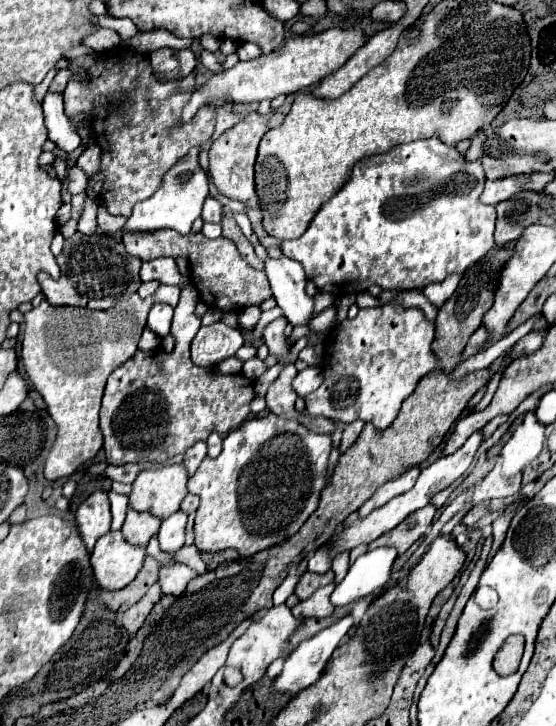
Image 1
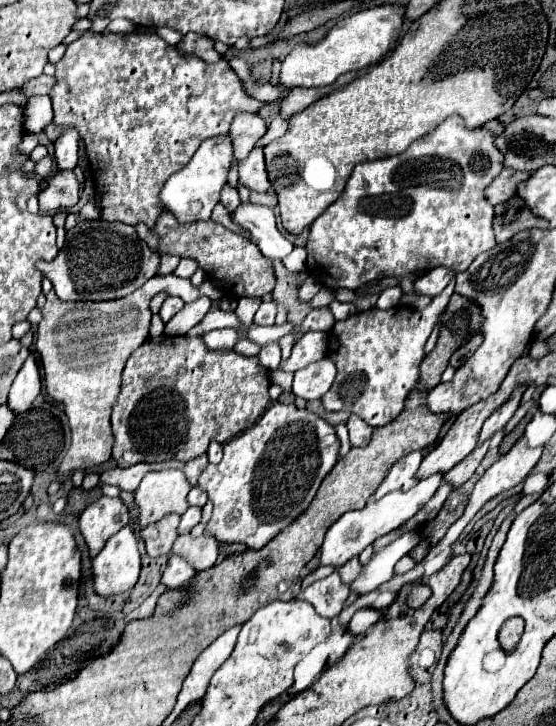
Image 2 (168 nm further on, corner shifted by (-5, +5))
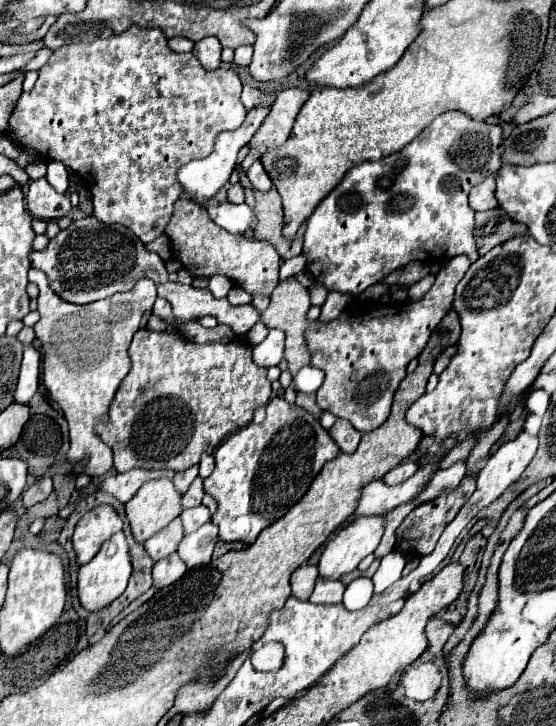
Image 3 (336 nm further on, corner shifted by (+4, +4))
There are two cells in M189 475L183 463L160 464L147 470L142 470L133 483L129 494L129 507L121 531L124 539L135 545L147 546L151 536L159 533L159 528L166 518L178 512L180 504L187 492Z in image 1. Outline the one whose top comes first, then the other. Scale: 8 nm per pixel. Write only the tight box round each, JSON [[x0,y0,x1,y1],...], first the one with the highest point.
[[129,463,189,521],[121,507,162,546]]

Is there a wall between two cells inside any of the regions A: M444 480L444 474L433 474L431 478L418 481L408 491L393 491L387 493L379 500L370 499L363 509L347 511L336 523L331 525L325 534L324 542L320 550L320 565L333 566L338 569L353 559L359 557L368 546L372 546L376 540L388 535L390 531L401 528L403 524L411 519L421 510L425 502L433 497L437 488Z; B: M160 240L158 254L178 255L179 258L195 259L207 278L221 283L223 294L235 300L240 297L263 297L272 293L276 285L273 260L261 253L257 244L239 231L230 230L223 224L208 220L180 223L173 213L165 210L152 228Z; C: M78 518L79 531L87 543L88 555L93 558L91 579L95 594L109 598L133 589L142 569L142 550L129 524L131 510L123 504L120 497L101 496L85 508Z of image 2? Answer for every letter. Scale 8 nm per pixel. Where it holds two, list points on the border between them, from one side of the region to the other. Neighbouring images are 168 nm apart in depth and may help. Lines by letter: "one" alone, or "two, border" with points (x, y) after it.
A: one
B: one
C: two, border (128, 524), (115, 532), (104, 543), (94, 558)

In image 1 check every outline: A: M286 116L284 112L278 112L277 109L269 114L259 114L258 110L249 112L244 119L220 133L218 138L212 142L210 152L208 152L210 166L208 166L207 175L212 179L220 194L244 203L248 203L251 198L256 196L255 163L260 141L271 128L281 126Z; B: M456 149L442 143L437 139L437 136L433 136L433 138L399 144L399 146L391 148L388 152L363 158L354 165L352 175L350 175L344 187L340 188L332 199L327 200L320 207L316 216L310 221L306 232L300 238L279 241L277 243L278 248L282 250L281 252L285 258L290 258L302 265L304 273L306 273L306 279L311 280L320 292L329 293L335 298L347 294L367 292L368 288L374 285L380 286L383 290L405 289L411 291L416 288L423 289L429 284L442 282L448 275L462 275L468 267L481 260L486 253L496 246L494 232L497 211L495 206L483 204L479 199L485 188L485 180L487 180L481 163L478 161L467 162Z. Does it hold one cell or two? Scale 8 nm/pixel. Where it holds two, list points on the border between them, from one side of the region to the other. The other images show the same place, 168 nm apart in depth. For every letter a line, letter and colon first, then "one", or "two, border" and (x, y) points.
A: one
B: one

